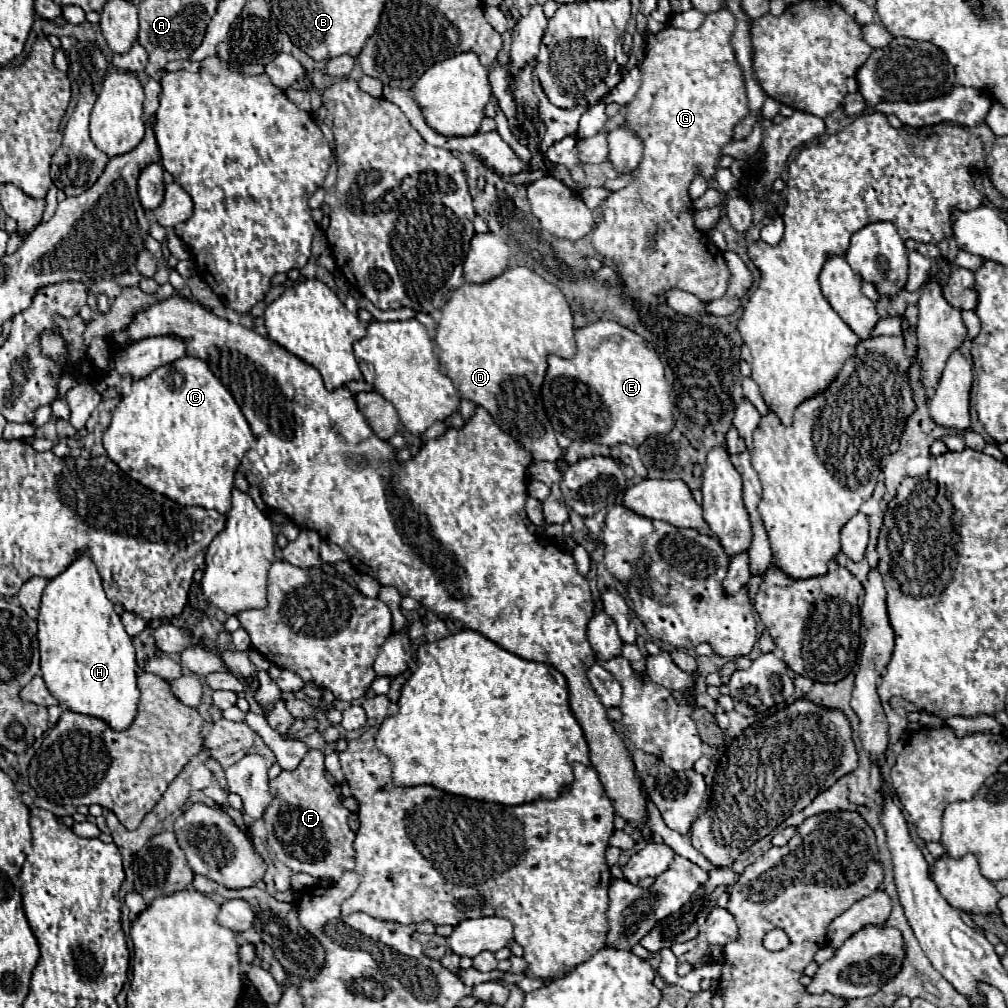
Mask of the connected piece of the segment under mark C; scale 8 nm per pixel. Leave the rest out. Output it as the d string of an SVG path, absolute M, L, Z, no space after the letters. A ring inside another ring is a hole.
M183 356L171 364L159 366L149 376L133 382L131 394L123 396L113 410L113 420L103 434L103 446L109 458L133 480L141 482L153 492L159 492L181 506L201 506L211 508L221 514L231 510L231 490L235 480L235 470L243 454L253 448L253 434L245 422L241 408L217 382L215 374L193 356Z

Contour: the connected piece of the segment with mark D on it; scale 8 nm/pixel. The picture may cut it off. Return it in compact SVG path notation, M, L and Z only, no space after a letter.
M509 268L485 284L463 284L443 306L435 342L439 346L439 364L443 372L465 400L485 408L495 424L511 434L535 460L557 462L563 456L553 426L549 424L543 406L537 404L547 370L547 356L557 354L561 358L573 358L577 352L573 340L573 314L557 286L545 282L529 268Z

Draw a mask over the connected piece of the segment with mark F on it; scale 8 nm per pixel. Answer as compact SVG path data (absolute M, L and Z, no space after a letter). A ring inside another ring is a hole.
M311 750L309 756L299 764L299 768L291 772L283 770L275 780L269 782L269 786L275 800L273 800L273 806L265 810L263 822L267 828L269 848L285 866L289 866L293 872L305 872L305 874L311 874L313 878L333 880L333 882L337 882L343 876L343 872L355 868L355 850L353 850L355 834L347 824L349 810L341 804L333 786L327 782L323 754L319 750Z

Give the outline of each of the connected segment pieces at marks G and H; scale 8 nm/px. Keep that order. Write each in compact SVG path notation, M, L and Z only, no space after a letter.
M725 8L707 14L707 16L705 16L705 22L703 22L697 30L693 30L693 32L689 32L689 30L679 30L679 28L673 28L673 26L667 26L667 28L663 28L661 32L657 32L653 44L651 44L649 50L647 50L647 56L645 56L645 60L643 60L643 66L641 66L641 72L643 72L641 88L637 90L635 98L625 106L625 122L623 122L623 124L629 126L629 128L641 138L641 142L643 142L643 158L641 158L637 170L631 172L631 174L633 174L631 184L627 184L623 190L613 192L607 200L603 200L603 204L601 204L601 220L599 220L599 224L595 226L595 230L593 230L591 242L593 242L593 248L595 248L601 256L609 258L609 260L617 266L617 272L619 272L619 276L621 276L621 280L623 280L625 294L627 294L635 304L665 304L665 300L659 300L659 298L663 298L663 294L665 294L667 290L671 290L671 288L691 292L691 294L695 294L697 298L701 298L701 300L705 300L705 302L721 298L721 296L725 294L725 290L727 290L727 284L729 284L729 268L727 268L727 264L725 264L725 260L723 260L723 254L721 254L719 250L713 252L711 242L709 242L709 238L705 236L705 232L701 232L701 230L697 230L697 228L693 226L693 202L691 202L691 198L689 198L689 184L693 182L693 178L695 178L697 174L701 174L701 176L707 178L707 180L711 180L711 178L715 176L717 162L719 162L719 158L721 158L721 148L733 140L733 126L735 126L741 118L745 118L745 116L749 114L747 94L745 94L745 84L743 84L743 74L741 74L741 68L739 68L739 64L737 64L737 60L735 60L735 52L733 52L733 48L731 48L731 36L733 36L733 32L735 32L735 18L733 18L733 14L731 14L729 10L725 10Z
M81 554L65 572L49 580L37 624L41 674L61 706L101 718L119 732L129 728L139 702L135 648L105 596L101 576L89 556Z

